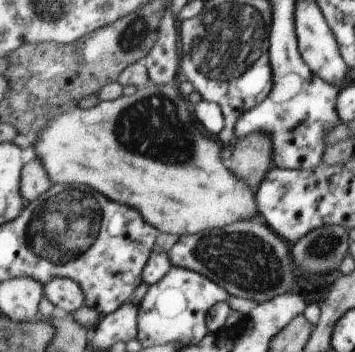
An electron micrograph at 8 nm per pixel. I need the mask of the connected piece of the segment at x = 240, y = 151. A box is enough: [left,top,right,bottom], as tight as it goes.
[228,133,272,189]

